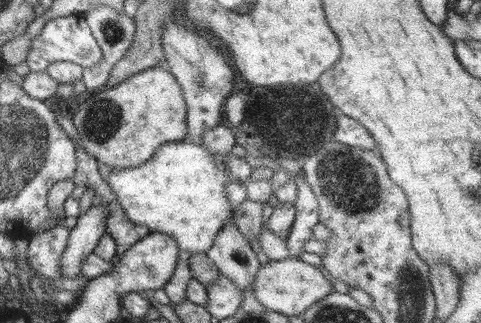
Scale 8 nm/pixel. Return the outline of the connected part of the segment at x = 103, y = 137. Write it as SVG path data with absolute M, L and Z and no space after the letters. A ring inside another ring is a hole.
M163 64L151 67L123 81L118 87L97 91L89 97L73 117L73 125L79 132L82 147L112 169L134 169L146 163L161 147L171 142L187 140L187 109L182 88L171 73L165 71Z

